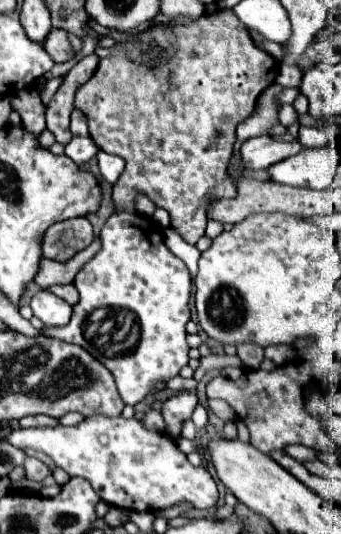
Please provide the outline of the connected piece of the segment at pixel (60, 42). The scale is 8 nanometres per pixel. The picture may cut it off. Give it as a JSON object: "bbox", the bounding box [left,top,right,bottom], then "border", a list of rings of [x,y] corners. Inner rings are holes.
{"bbox":[44,29,74,63],"border":[[[52,29],[48,35],[48,41],[44,43],[46,53],[52,57],[54,63],[64,63],[74,57],[74,51],[70,47],[68,35],[62,29]]]}

